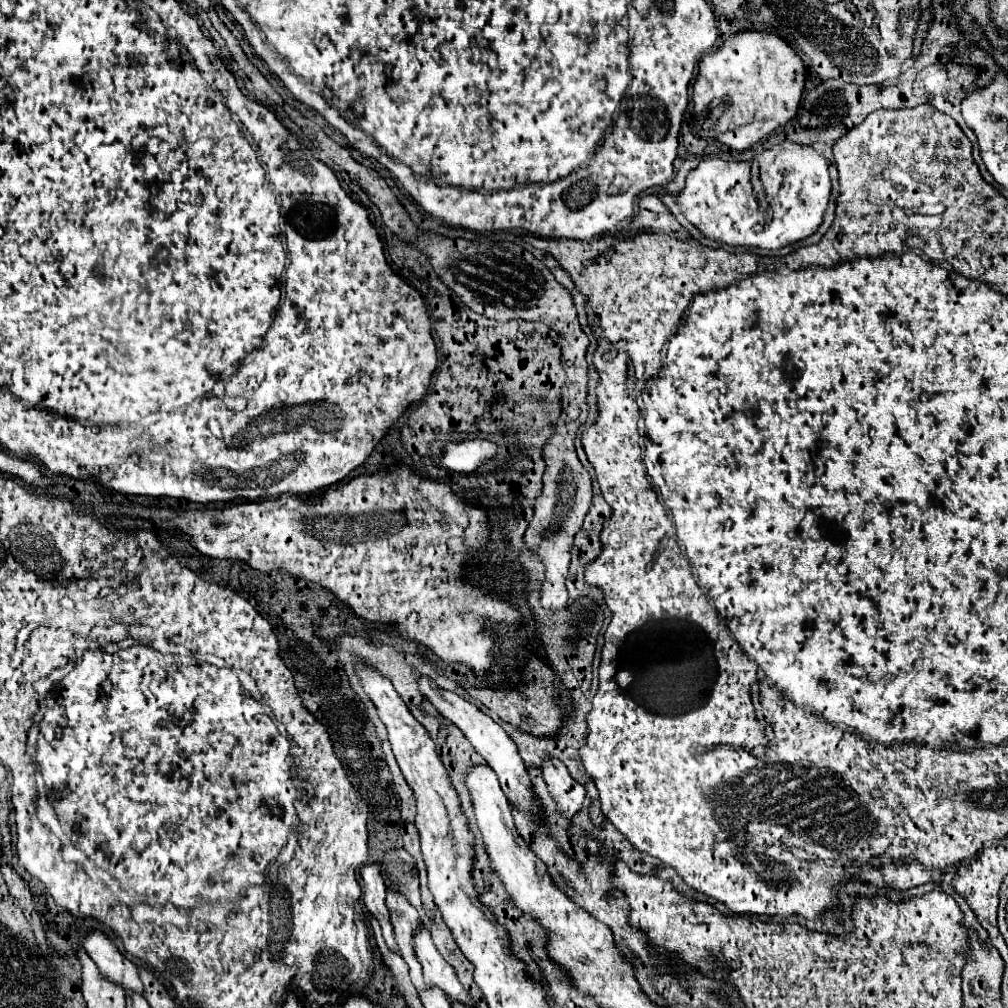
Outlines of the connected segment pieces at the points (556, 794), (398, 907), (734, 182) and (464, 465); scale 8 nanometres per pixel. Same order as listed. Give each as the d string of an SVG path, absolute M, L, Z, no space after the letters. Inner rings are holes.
M548 759L542 765L542 773L548 785L550 795L554 797L554 801L558 803L558 809L562 811L562 815L572 817L576 811L582 809L582 801L586 797L586 791L580 783L576 783L566 765L558 759Z
M390 887L386 891L386 905L388 905L388 911L390 911L390 921L392 921L392 927L394 927L398 951L400 951L402 959L406 961L406 965L410 967L412 983L420 991L420 989L426 987L426 983L422 979L422 965L418 963L414 947L412 947L412 935L414 935L414 929L420 923L420 915L400 891L390 889Z
M790 141L764 151L760 159L760 181L768 201L768 211L752 211L752 185L750 185L750 161L724 161L704 159L696 169L686 175L684 189L678 193L676 203L682 215L708 239L720 241L730 247L762 247L782 249L790 243L810 237L822 223L822 215L828 207L830 179L828 163L812 147L802 147Z
M466 439L462 443L448 443L440 465L456 473L474 473L484 461L496 455L496 445L486 439Z

